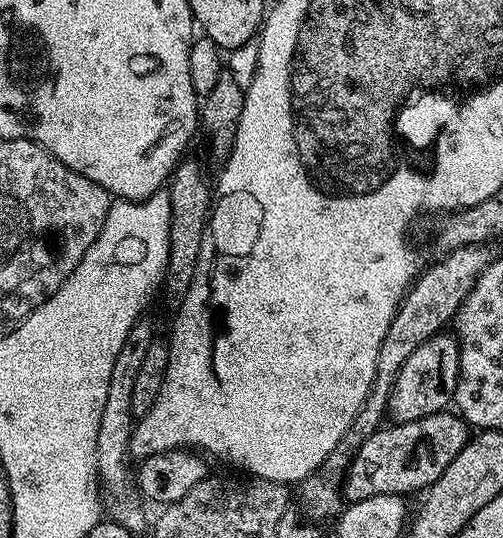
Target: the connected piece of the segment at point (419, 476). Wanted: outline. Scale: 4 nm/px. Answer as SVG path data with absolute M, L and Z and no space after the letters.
M452 410L435 412L405 424L393 423L392 428L388 427L381 427L379 432L366 438L366 442L362 442L360 449L352 455L352 461L342 481L342 496L345 501L370 498L374 494L394 494L407 497L408 492L418 491L419 493L421 490L427 490L431 484L438 482L442 470L446 470L446 466L454 462L458 450L462 450L462 446L466 446L466 442L470 439L468 421Z

